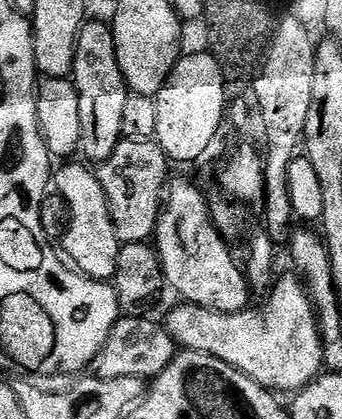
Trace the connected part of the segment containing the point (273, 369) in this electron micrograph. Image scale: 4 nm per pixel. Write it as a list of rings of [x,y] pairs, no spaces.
[[[298,280],[281,281],[269,293],[265,306],[258,313],[242,311],[240,313],[212,313],[198,305],[177,303],[177,306],[166,315],[163,328],[174,343],[181,349],[199,351],[203,355],[211,355],[232,369],[238,369],[247,375],[256,385],[264,389],[276,391],[278,394],[292,394],[308,385],[323,369],[323,346],[315,324],[315,314],[306,290]]]

